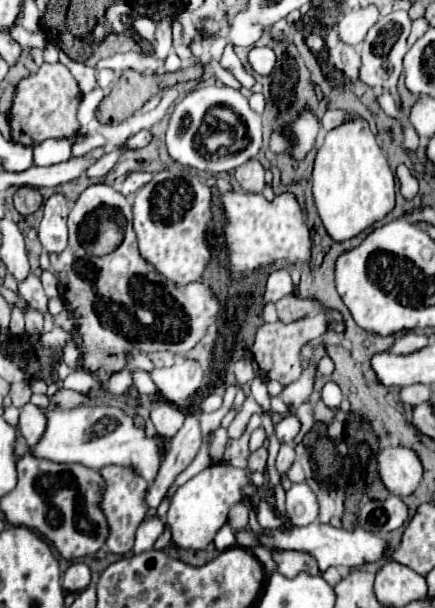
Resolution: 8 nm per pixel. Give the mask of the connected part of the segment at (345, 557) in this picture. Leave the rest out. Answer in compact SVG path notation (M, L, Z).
M314 521L306 527L290 527L288 531L268 531L264 535L258 535L258 541L266 545L268 549L294 549L294 551L304 551L316 557L320 571L326 571L328 567L360 567L366 563L380 561L384 553L388 551L388 541L382 535L374 535L372 531L366 531L362 527L356 527L352 531L346 529L336 529L332 525L324 525L320 521Z

